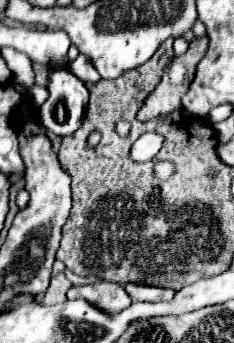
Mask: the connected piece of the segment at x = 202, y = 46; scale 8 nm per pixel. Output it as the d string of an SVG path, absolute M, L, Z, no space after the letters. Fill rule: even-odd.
M207 37L193 39L187 53L181 57L175 57L167 65L159 85L143 101L143 105L137 113L137 121L143 121L143 123L157 121L157 119L167 117L169 113L181 109L181 97L187 93L187 87L193 81L195 67L197 67L199 59L203 57L203 53L207 51L207 43L209 43Z

